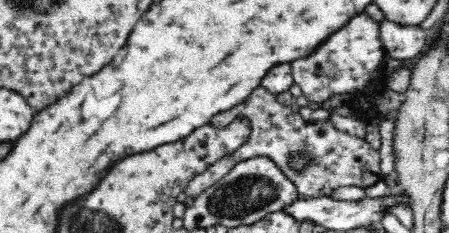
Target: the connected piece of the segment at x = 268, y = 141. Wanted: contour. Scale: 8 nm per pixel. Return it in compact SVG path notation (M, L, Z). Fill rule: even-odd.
M263 86L256 87L251 95L227 111L217 113L211 118L210 123L217 127L229 125L235 117L244 115L248 117L252 127L252 134L247 143L231 155L222 157L203 173L196 175L185 187L188 201L195 199L211 184L227 175L234 165L252 157L268 157L279 166L279 170L295 184L296 190L305 198L318 198L330 195L333 189L347 186L368 188L382 181L381 159L379 152L363 139L354 137L335 128L329 121L305 121L299 112L294 112L290 106L281 104L276 94L271 93ZM306 151L312 155L312 162L304 172L295 172L289 168L289 155Z

